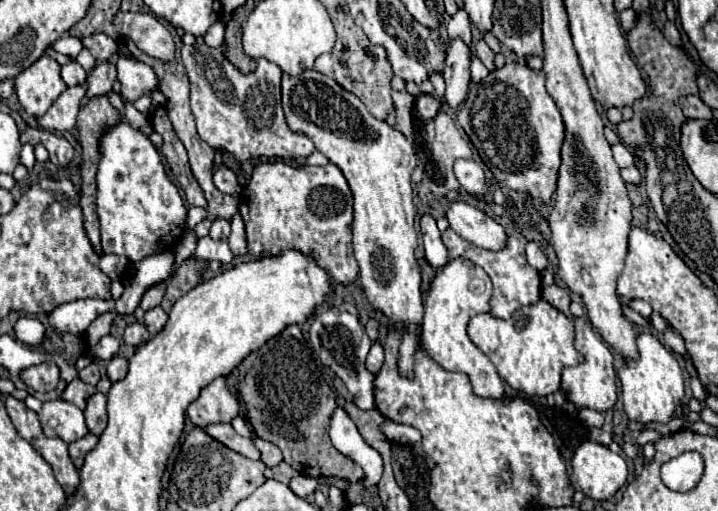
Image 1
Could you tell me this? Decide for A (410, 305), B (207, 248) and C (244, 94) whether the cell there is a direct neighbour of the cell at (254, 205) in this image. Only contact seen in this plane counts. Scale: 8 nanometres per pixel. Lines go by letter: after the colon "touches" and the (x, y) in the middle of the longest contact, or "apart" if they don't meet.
A: touches (352, 214)
B: apart
C: touches (274, 158)

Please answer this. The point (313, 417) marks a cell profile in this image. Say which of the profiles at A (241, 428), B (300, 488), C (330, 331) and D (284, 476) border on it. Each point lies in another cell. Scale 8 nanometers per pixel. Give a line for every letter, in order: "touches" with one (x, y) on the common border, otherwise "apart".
A: touches (252, 426)
B: touches (307, 475)
C: touches (311, 349)
D: touches (292, 466)

